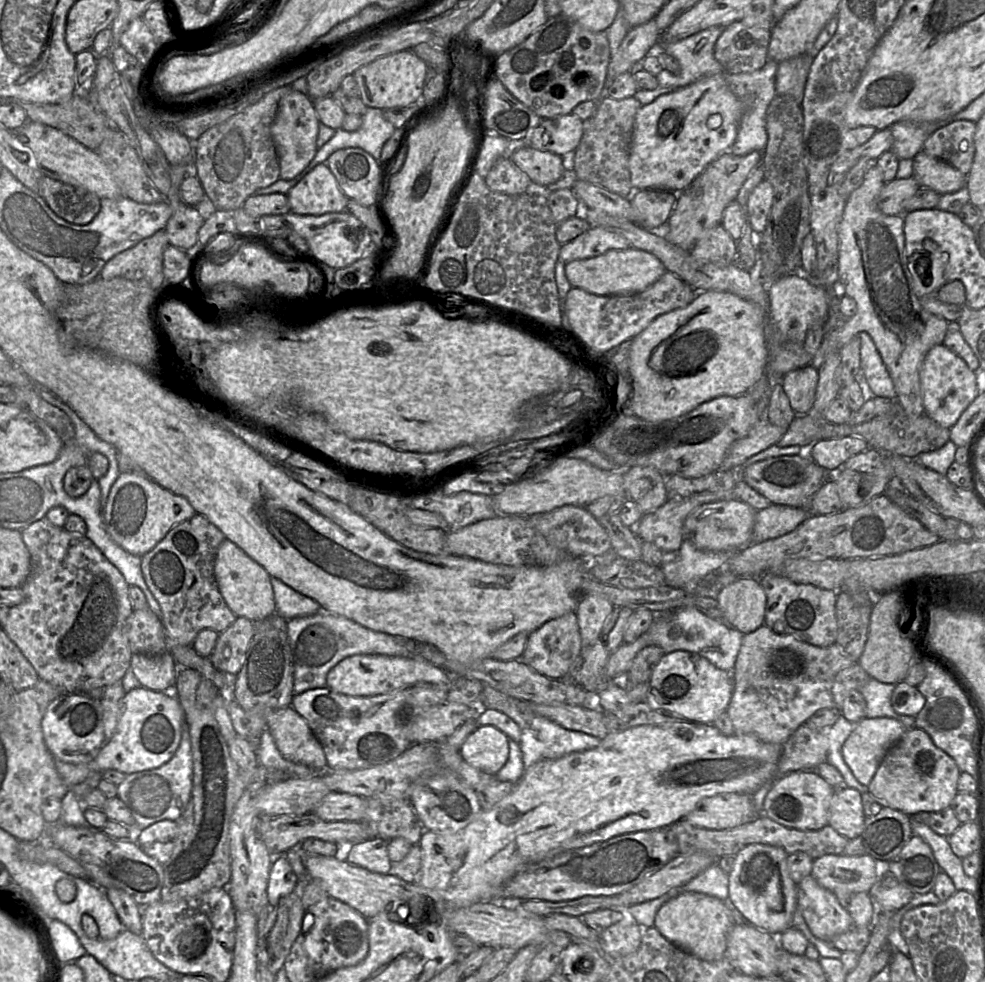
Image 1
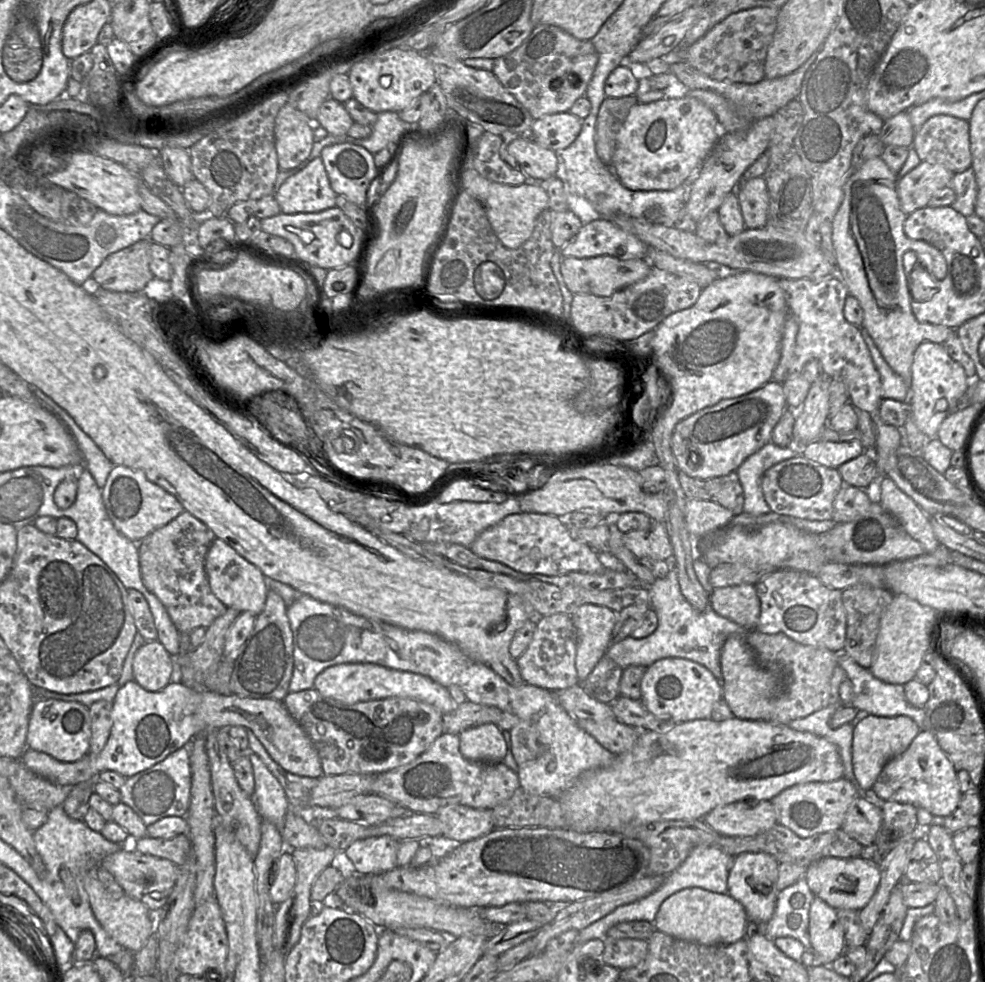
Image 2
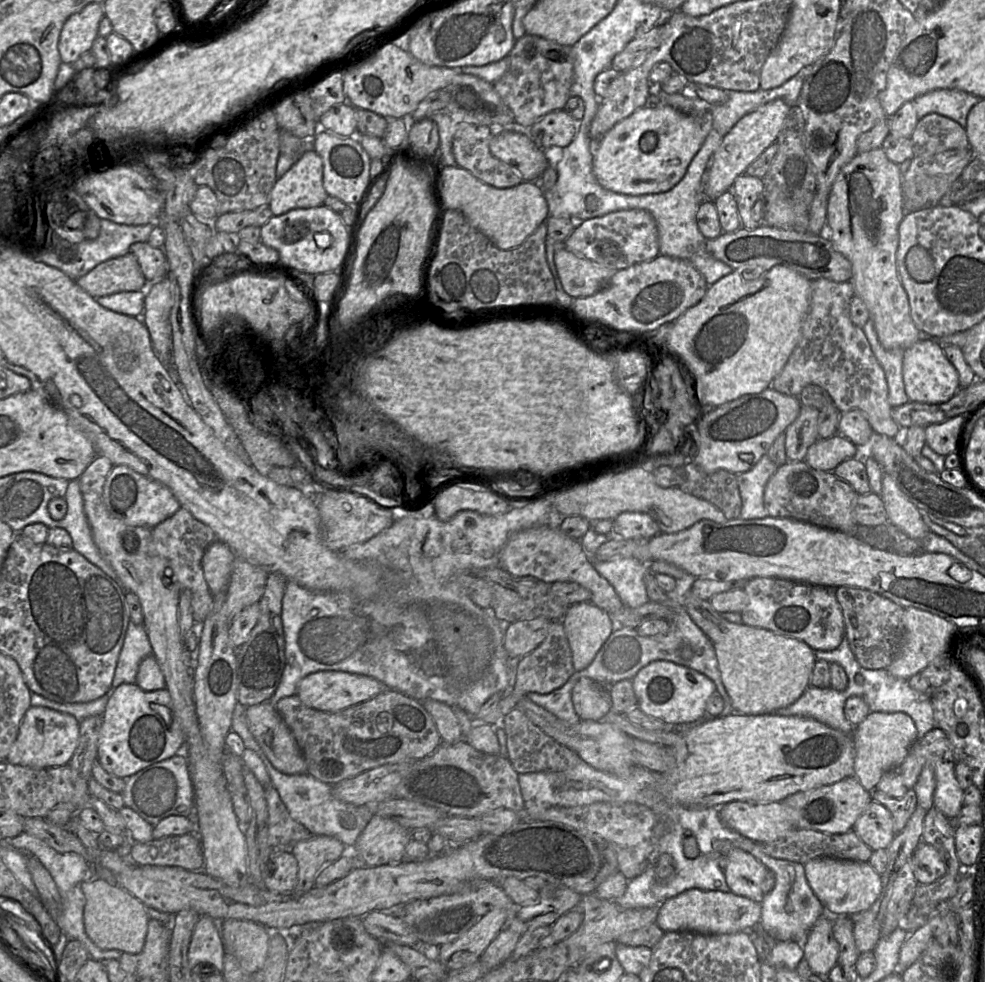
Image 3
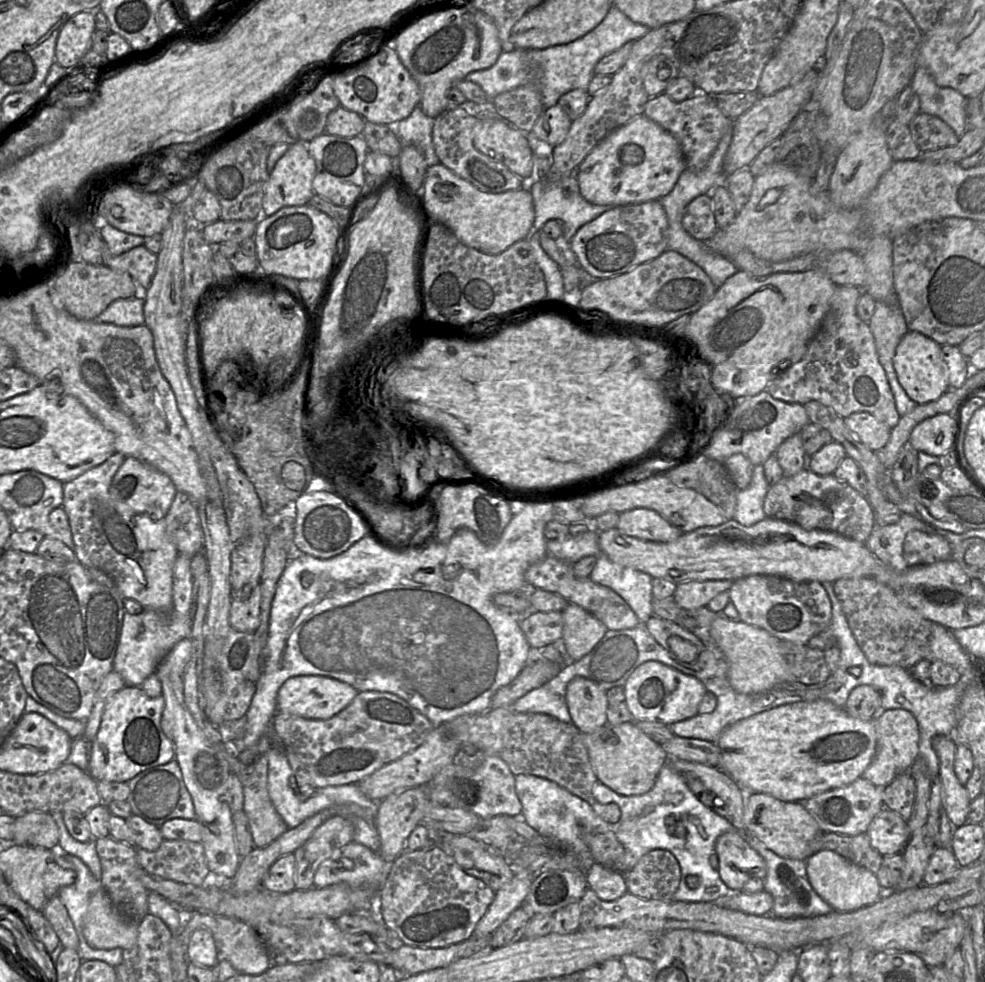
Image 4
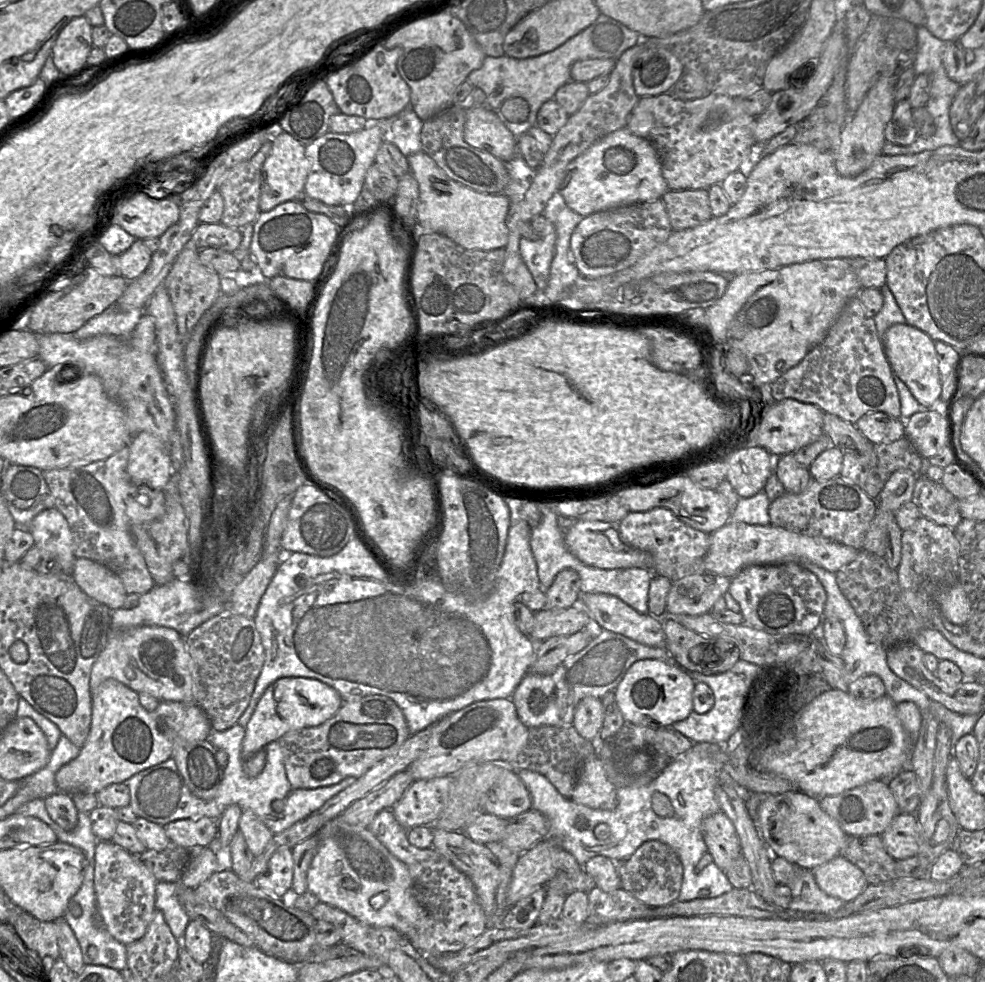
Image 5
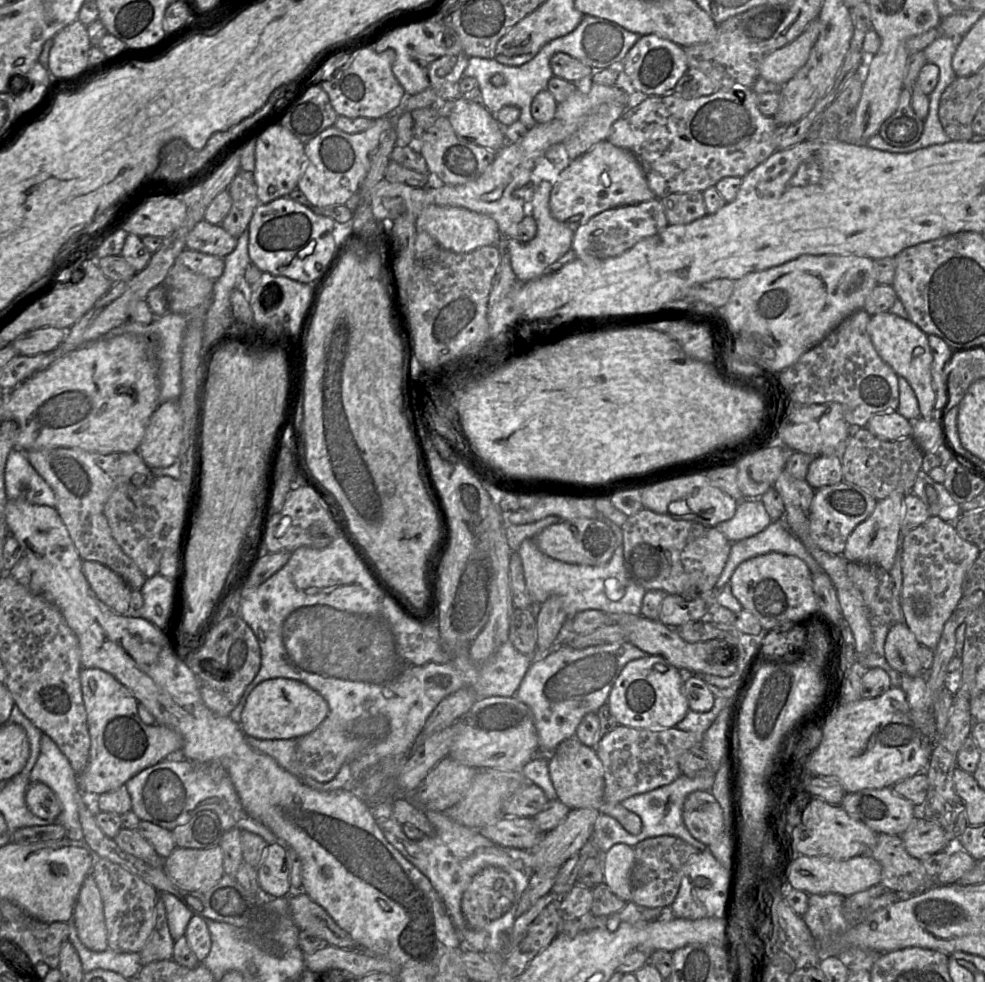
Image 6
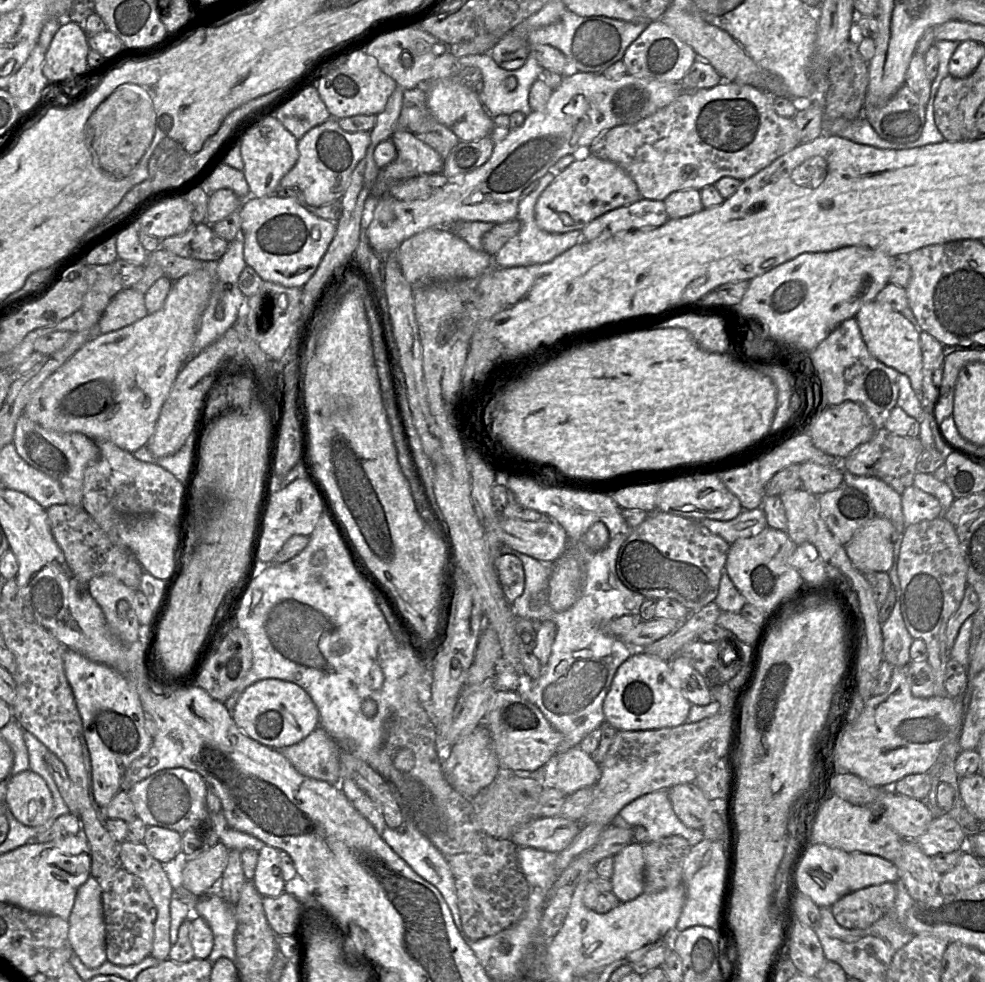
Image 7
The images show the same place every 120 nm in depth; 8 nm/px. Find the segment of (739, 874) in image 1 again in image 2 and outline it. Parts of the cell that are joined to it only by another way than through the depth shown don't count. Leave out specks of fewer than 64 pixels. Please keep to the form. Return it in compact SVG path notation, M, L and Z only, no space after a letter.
M745 852L734 858L733 866L727 878L728 894L740 902L746 910L750 921L760 926L766 924L773 916L778 895L776 886L778 878L777 860L764 852Z

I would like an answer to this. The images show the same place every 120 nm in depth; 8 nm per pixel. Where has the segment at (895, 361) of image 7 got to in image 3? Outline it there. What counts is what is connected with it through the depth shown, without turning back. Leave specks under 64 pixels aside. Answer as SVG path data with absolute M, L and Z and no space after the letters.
M921 340L905 349L902 374L905 392L912 402L941 404L950 400L960 388L958 372L937 341Z

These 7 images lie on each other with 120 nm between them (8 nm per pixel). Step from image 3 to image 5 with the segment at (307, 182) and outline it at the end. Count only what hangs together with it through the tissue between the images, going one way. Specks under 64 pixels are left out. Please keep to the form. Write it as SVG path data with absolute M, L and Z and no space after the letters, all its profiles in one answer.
M285 131L275 136L271 151L261 168L260 212L270 211L283 202L295 200L304 191L309 171L310 160L305 155L305 146Z

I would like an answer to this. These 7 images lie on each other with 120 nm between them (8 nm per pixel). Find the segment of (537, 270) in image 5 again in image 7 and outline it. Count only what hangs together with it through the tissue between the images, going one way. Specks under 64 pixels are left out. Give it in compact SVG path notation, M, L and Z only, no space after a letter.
M547 172L538 181L532 182L526 187L518 203L517 219L521 228L516 236L508 240L495 254L495 264L499 267L516 267L542 264L552 261L554 258L570 249L582 239L581 230L573 230L566 233L549 233L540 229L535 221L535 205L540 194L554 180L556 173Z

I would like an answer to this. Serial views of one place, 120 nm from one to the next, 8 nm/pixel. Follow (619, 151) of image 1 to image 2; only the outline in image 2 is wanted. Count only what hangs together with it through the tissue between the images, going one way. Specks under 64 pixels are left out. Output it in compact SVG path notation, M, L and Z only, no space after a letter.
M636 95L608 98L603 101L596 122L596 153L610 167L615 151L616 137L630 109L638 104Z

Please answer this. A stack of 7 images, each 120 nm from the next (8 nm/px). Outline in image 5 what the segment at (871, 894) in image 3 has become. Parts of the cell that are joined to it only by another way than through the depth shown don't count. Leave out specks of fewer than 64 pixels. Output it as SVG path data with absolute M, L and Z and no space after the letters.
M842 855L811 871L821 890L845 902L854 900L869 885L863 871Z

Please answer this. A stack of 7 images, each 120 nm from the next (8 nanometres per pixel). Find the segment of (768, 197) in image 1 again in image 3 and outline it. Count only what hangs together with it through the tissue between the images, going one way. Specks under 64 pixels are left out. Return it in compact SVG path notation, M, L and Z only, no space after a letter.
M743 173L736 178L729 190L737 203L741 227L754 230L761 226L765 206L764 179Z

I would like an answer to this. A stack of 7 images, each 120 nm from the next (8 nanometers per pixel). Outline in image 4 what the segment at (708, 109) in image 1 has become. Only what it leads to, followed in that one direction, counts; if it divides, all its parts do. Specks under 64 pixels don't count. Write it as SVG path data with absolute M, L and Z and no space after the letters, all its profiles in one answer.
M642 114L602 140L578 166L576 178L586 201L617 207L658 201L673 190L685 169L677 140Z

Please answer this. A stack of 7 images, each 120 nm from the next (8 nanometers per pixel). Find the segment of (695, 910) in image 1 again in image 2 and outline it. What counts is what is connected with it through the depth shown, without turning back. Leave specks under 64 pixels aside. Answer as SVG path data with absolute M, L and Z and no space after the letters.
M691 887L682 889L660 905L653 922L656 930L671 937L702 945L731 944L746 937L749 922L743 905L729 894L719 894Z

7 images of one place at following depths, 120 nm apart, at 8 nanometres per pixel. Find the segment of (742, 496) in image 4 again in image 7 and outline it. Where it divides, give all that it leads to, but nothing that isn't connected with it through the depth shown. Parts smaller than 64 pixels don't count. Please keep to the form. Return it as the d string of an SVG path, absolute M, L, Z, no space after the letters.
M761 507L753 510L743 509L729 521L702 519L699 523L730 545L740 538L755 536L767 527L766 516Z

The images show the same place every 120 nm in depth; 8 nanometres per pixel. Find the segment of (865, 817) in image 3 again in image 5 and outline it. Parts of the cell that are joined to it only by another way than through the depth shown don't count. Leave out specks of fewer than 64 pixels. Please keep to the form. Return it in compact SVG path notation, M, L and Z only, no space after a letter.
M899 813L881 834L888 854L895 860L913 857L919 852L919 824L916 814Z

